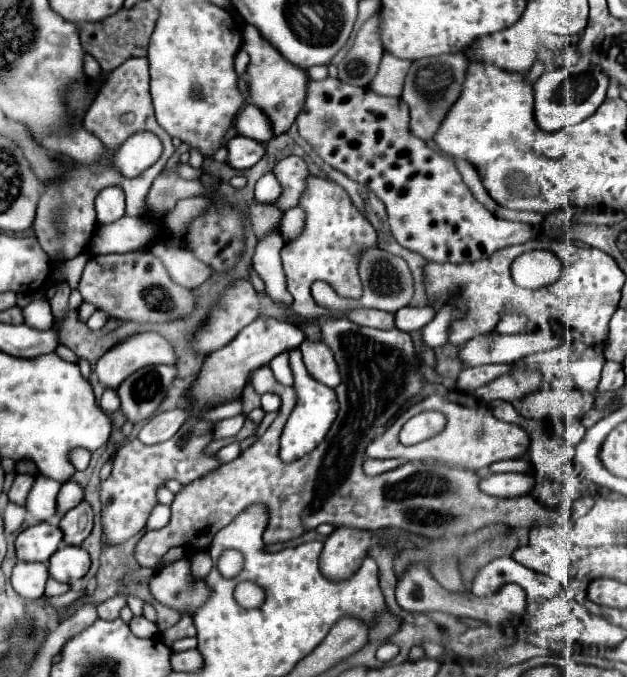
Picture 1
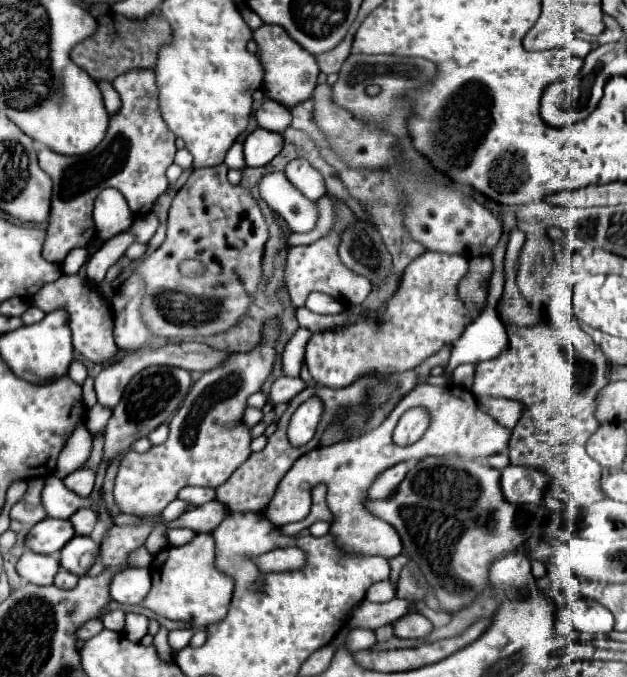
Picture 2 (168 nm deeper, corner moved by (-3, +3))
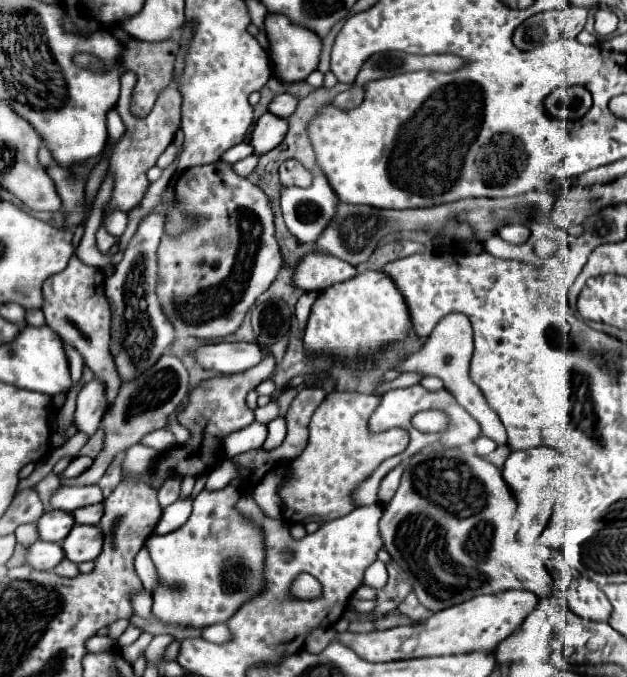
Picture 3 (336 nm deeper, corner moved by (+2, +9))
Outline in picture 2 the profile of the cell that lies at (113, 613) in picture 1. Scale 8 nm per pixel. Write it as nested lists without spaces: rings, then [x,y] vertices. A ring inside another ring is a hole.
[[[110,611],[102,617],[102,623],[104,623],[104,629],[110,629],[110,631],[116,631],[116,633],[122,633],[124,631],[124,613],[122,611]]]

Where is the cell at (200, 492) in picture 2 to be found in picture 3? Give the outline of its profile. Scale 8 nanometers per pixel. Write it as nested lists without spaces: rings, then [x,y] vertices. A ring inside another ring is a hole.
[[[223,459],[223,465],[219,469],[211,469],[207,483],[205,483],[205,489],[219,491],[219,489],[227,487],[231,483],[231,479],[235,479],[235,473],[237,473],[237,469],[231,465],[231,461]]]

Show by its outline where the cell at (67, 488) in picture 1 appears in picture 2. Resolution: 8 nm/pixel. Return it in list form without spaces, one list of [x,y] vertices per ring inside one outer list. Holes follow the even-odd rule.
[[[82,467],[82,469],[76,469],[70,475],[66,475],[62,481],[70,491],[74,491],[82,497],[88,497],[94,487],[94,477],[96,477],[96,471]]]

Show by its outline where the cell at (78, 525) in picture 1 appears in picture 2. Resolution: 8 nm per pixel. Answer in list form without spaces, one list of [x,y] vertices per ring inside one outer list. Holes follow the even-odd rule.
[[[80,509],[70,517],[70,521],[72,521],[78,535],[90,535],[96,521],[98,521],[98,513],[92,509]]]

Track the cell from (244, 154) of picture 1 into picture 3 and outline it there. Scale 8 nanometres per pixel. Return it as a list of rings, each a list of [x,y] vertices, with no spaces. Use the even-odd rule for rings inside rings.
[[[265,113],[253,127],[251,131],[251,147],[255,155],[267,153],[271,149],[275,149],[283,137],[287,133],[287,121],[281,117],[275,117],[271,113]]]

